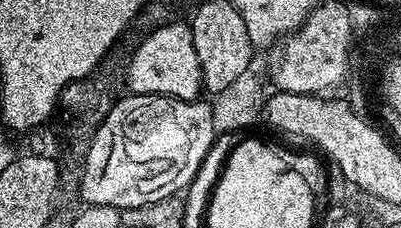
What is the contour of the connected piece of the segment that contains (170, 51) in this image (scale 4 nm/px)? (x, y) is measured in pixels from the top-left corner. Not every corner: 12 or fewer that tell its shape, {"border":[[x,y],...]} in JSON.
{"border":[[193,28],[150,30],[127,59],[135,95],[202,94]]}

